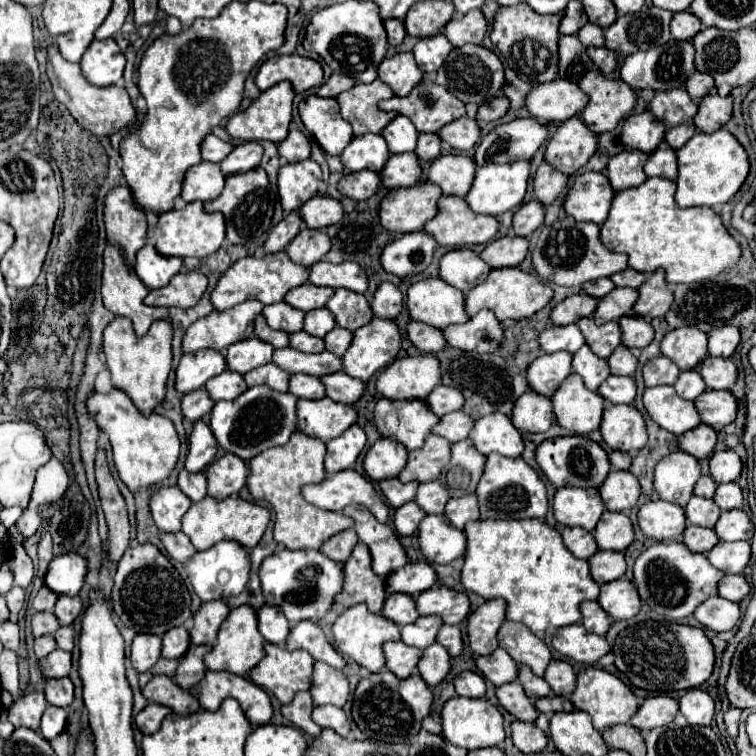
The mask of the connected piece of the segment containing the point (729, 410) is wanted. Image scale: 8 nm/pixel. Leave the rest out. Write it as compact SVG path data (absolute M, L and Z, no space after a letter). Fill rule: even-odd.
M704 390L696 400L694 406L704 424L714 426L716 430L730 424L736 416L736 398L728 390Z

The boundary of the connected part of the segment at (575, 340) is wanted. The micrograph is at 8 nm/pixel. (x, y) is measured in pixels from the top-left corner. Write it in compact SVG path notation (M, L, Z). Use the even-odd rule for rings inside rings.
M568 324L562 328L552 326L538 336L538 342L542 346L542 352L546 352L546 354L558 352L558 350L566 350L566 352L574 354L574 352L578 352L580 346L584 346L582 332L578 330L576 324Z

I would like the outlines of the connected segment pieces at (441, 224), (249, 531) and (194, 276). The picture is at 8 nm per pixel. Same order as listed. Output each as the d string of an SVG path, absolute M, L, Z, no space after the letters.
M442 196L436 206L438 212L426 222L424 232L432 234L440 246L464 248L472 244L488 244L498 232L498 220L474 214L464 198Z
M206 496L204 500L190 506L188 514L182 520L182 532L192 540L196 550L206 550L222 540L234 540L240 546L252 550L260 542L268 522L270 522L270 512L264 506L246 502L238 496L234 496L234 498L230 496L222 502L214 502L210 496Z
M180 272L168 282L168 286L150 290L144 302L155 307L192 308L202 298L206 286L208 280L202 272Z

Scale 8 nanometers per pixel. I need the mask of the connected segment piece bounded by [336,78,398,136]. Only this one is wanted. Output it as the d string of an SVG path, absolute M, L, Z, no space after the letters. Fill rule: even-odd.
M378 78L370 84L356 84L354 88L342 92L336 102L340 106L340 116L350 122L354 136L372 132L380 134L386 124L396 118L394 112L378 110L378 100L392 98L394 92Z

